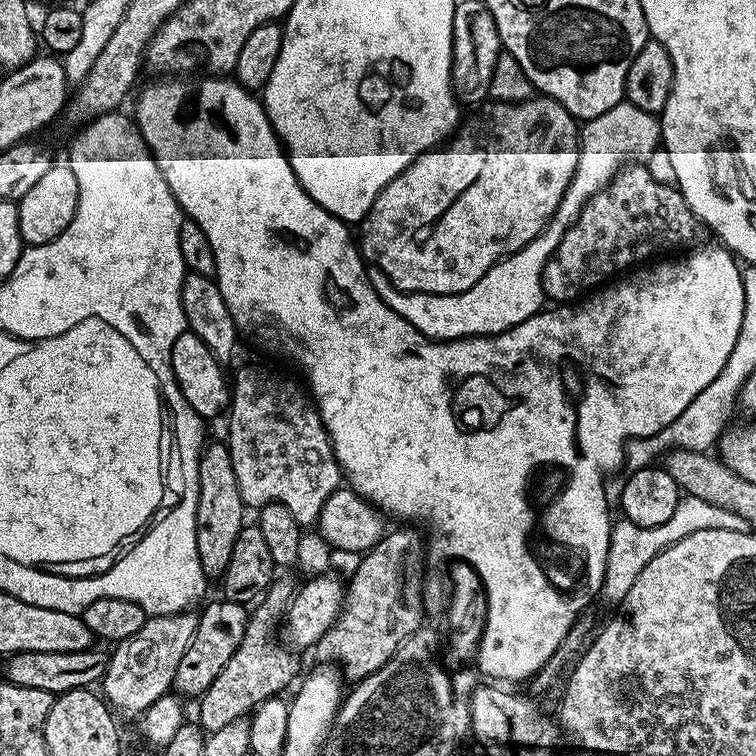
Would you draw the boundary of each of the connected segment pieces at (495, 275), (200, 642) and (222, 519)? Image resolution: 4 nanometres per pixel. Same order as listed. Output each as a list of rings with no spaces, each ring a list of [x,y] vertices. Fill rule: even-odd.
[[[622,102],[606,114],[598,114],[598,118],[587,121],[579,129],[578,166],[574,170],[572,185],[566,190],[558,210],[552,215],[552,221],[538,233],[522,250],[504,257],[497,262],[490,271],[470,290],[462,290],[458,294],[422,294],[421,292],[403,292],[398,290],[382,274],[382,270],[374,267],[368,268],[368,281],[374,286],[378,298],[394,310],[414,330],[430,340],[466,340],[470,336],[497,336],[514,326],[518,322],[526,322],[534,313],[545,307],[546,297],[542,286],[542,274],[546,262],[556,252],[558,242],[564,237],[564,231],[578,218],[578,214],[584,209],[584,204],[595,192],[600,192],[609,183],[616,160],[624,159],[624,162],[633,156],[633,161],[644,162],[661,143],[660,122],[653,113],[646,110],[638,110],[638,106]]]
[[[223,598],[210,600],[203,605],[204,613],[202,611],[199,613],[196,633],[192,635],[192,644],[186,650],[186,654],[182,654],[182,662],[178,662],[178,670],[174,674],[172,688],[184,698],[187,696],[199,698],[204,695],[210,682],[214,682],[214,678],[222,674],[222,666],[226,666],[226,662],[234,658],[234,650],[238,650],[242,634],[246,634],[250,612],[245,605]]]
[[[205,443],[200,449],[198,462],[198,502],[196,503],[198,558],[202,562],[205,577],[223,577],[230,562],[230,554],[234,554],[234,542],[238,542],[238,534],[246,527],[244,512],[246,513],[246,505],[238,490],[238,478],[234,478],[234,462],[230,458],[227,443]]]

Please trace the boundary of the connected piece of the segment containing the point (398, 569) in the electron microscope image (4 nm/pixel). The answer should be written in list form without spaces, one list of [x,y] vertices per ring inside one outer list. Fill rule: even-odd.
[[[400,526],[397,532],[385,531],[384,537],[372,547],[372,551],[359,557],[360,565],[357,566],[352,581],[349,579],[346,584],[340,617],[330,626],[330,630],[326,630],[326,634],[322,634],[318,645],[321,658],[341,664],[345,672],[343,675],[348,675],[352,682],[362,681],[377,672],[422,627],[420,619],[425,619],[426,616],[422,580],[417,573],[416,576],[412,573],[412,564],[408,561],[408,556],[416,556],[419,552],[421,555],[422,552],[422,540],[420,544],[420,536],[415,530],[417,531],[412,526]]]

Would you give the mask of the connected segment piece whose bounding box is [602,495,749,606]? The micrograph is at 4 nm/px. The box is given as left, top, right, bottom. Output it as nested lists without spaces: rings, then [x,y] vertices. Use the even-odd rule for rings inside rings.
[[[685,495],[678,502],[678,506],[674,506],[674,514],[670,514],[670,518],[662,522],[662,526],[638,526],[629,520],[617,519],[612,526],[612,537],[604,571],[602,596],[604,595],[605,602],[612,606],[619,605],[620,601],[626,598],[626,594],[630,594],[630,586],[634,586],[634,578],[642,574],[646,562],[662,554],[662,550],[666,550],[674,542],[698,530],[706,529],[730,529],[745,532],[749,529],[749,524],[738,513],[722,510],[721,507],[707,503],[704,499],[690,495]]]

